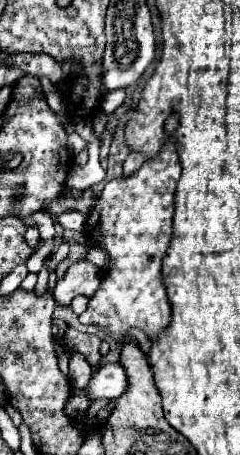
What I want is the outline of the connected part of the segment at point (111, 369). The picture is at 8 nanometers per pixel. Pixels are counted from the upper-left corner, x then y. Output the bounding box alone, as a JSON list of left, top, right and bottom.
[84,364,126,402]

